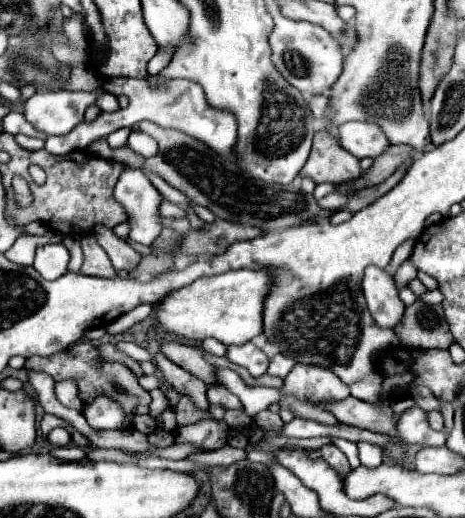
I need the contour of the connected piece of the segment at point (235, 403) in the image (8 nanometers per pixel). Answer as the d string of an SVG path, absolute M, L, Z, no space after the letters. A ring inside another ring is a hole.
M214 383L208 387L208 401L210 403L220 403L224 405L226 409L242 409L238 397L234 397L234 393L230 393L224 385L220 383Z

